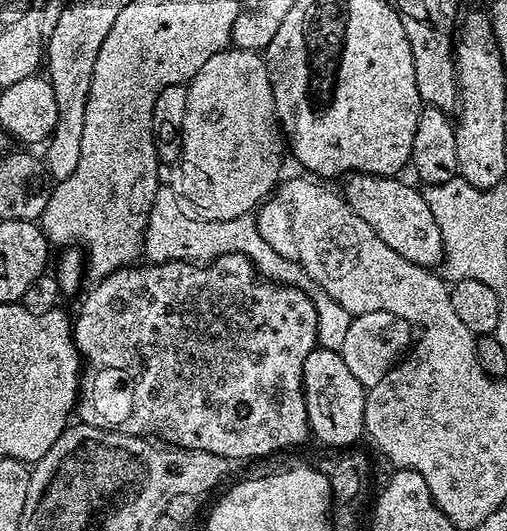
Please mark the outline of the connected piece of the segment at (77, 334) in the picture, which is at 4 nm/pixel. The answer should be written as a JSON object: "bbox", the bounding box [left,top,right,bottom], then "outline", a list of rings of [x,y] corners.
{"bbox":[74,253,320,461],"outline":[[[235,253],[218,255],[215,259],[205,262],[203,265],[187,261],[173,261],[170,263],[148,263],[147,265],[143,265],[144,267],[140,266],[120,267],[114,273],[110,273],[105,279],[99,280],[95,284],[96,288],[85,297],[84,304],[80,307],[80,316],[75,316],[74,338],[76,340],[76,347],[80,350],[83,362],[87,366],[88,363],[92,366],[89,371],[87,368],[82,375],[82,394],[78,400],[79,422],[85,423],[86,425],[94,425],[95,427],[105,427],[107,431],[121,431],[124,435],[151,437],[161,444],[171,445],[176,449],[214,453],[218,457],[229,461],[235,461],[235,459],[256,459],[259,455],[272,455],[275,451],[284,451],[287,447],[296,447],[299,443],[304,443],[307,439],[310,439],[308,410],[306,409],[306,401],[304,400],[304,362],[306,361],[306,357],[310,357],[312,351],[317,350],[320,337],[320,314],[316,312],[316,303],[313,296],[311,294],[308,296],[306,292],[299,291],[301,289],[299,286],[286,283],[274,283],[271,279],[264,278],[246,256]]]}

